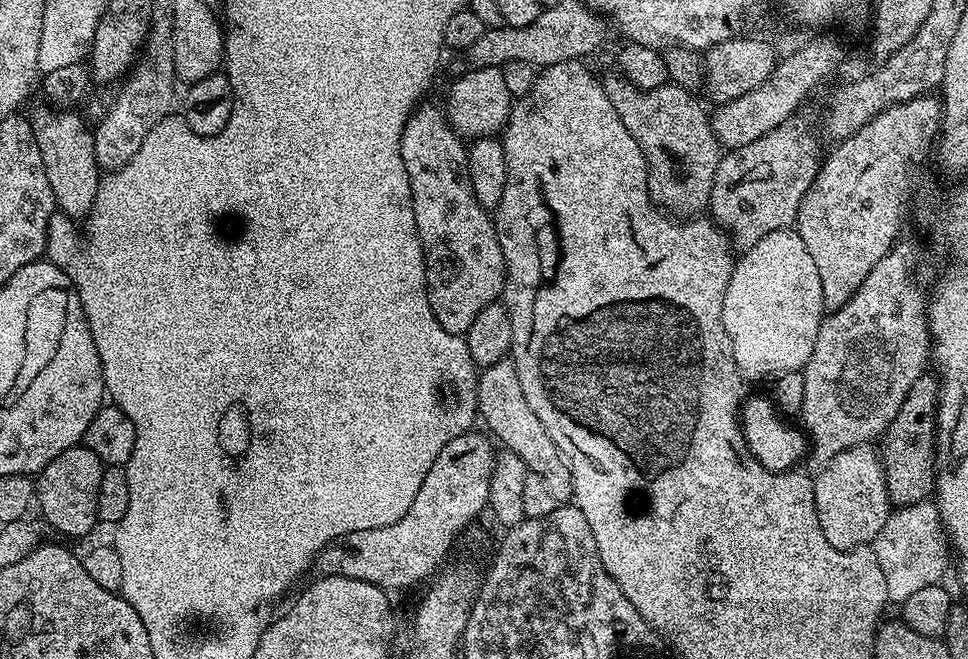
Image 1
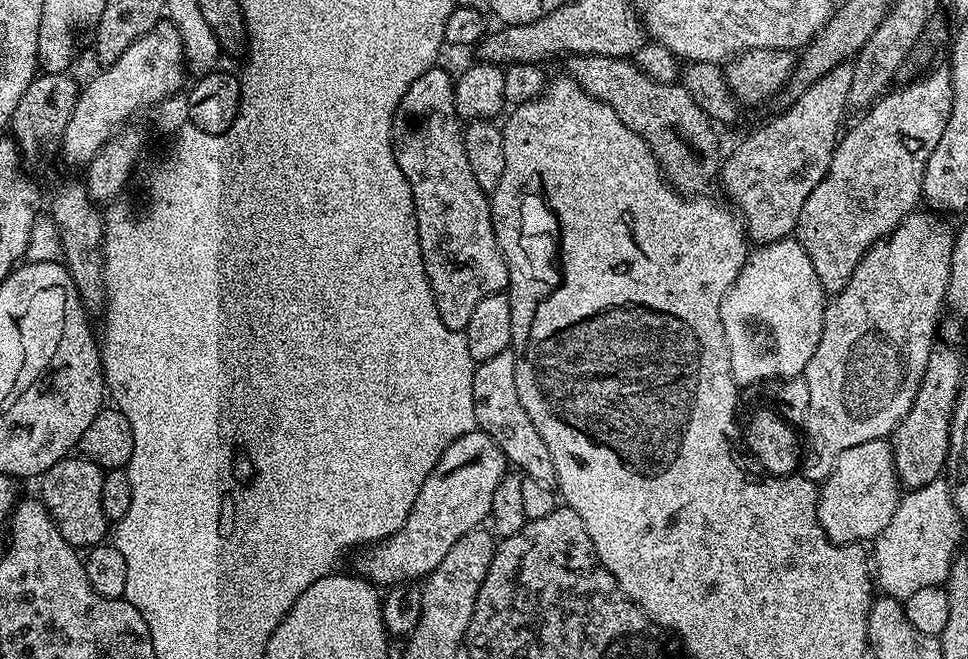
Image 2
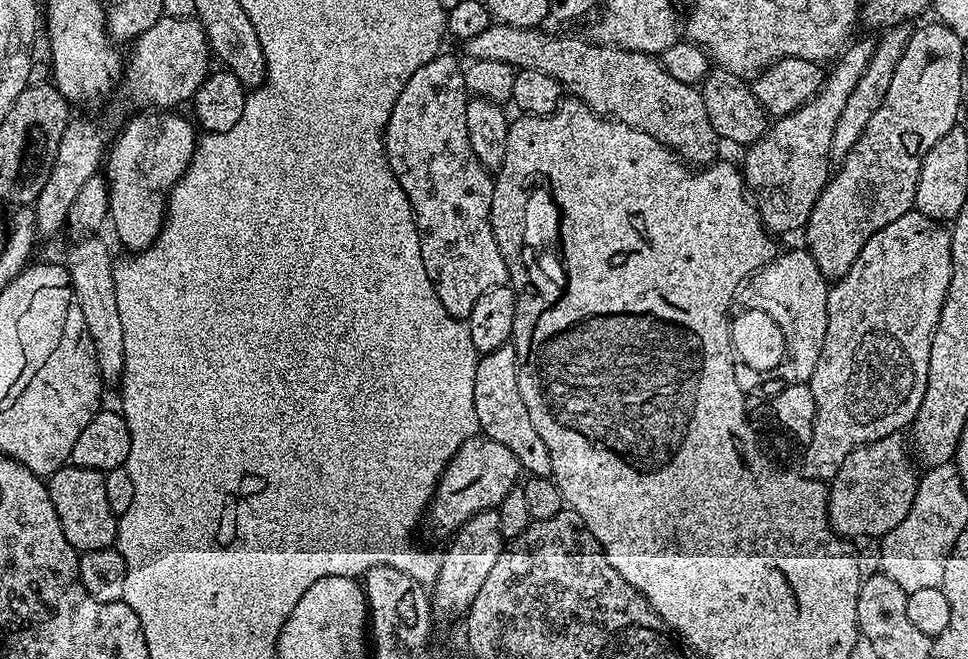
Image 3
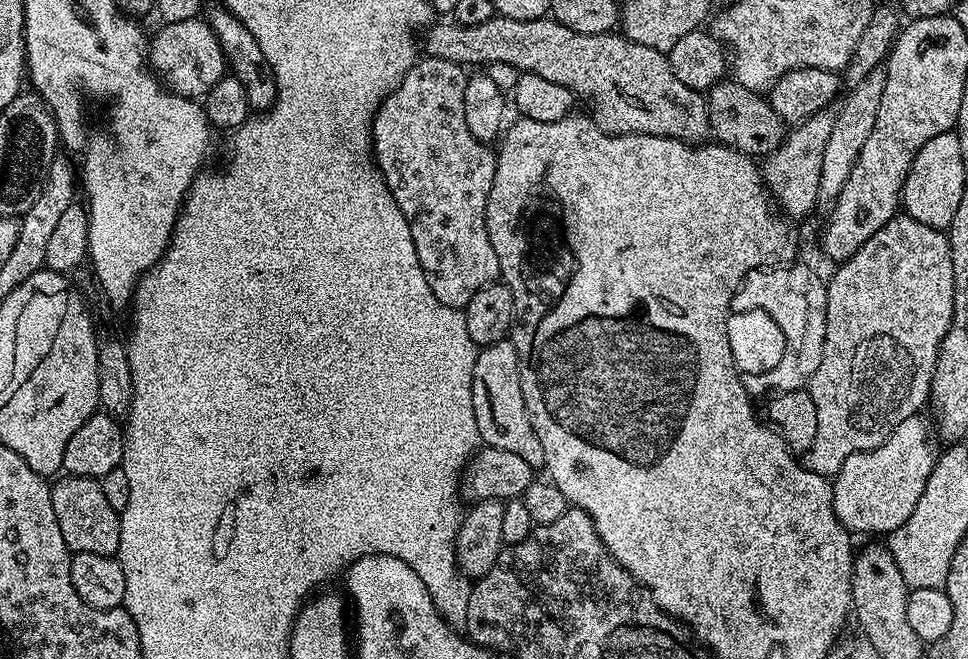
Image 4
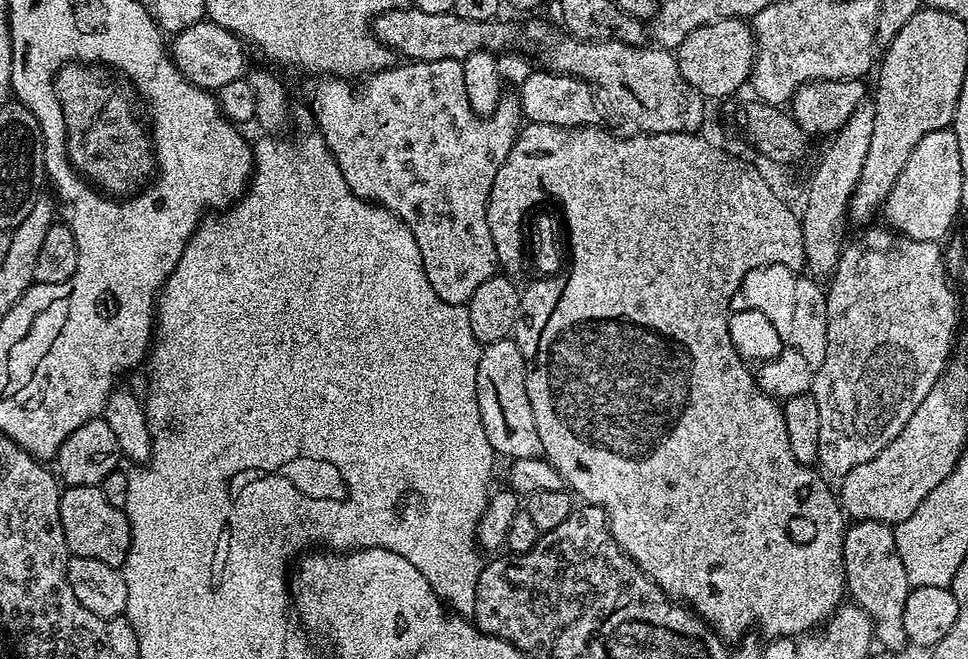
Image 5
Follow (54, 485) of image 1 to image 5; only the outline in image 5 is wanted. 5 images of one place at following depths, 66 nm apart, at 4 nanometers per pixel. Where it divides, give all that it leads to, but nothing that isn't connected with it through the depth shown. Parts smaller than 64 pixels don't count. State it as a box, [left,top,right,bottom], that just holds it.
[60,484,130,568]

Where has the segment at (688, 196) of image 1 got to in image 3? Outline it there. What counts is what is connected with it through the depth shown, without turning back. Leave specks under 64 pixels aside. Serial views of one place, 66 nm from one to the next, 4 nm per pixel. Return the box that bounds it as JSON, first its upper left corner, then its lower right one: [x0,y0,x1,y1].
[466,22,718,166]

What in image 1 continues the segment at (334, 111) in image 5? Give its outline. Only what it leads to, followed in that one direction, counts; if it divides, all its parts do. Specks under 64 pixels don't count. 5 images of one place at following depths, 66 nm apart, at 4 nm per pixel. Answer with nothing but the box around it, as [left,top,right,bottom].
[402,103,504,336]

